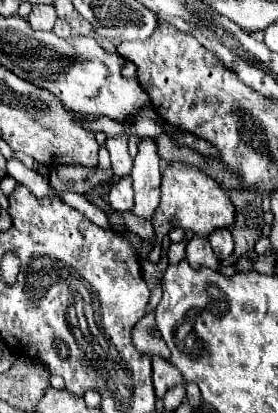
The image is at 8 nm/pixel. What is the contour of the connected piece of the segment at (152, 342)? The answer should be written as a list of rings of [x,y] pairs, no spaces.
[[[154,313],[146,315],[136,323],[136,327],[132,329],[132,345],[140,353],[170,359],[170,349],[166,347],[166,343],[162,343],[162,337],[158,335],[158,331],[154,331]]]

